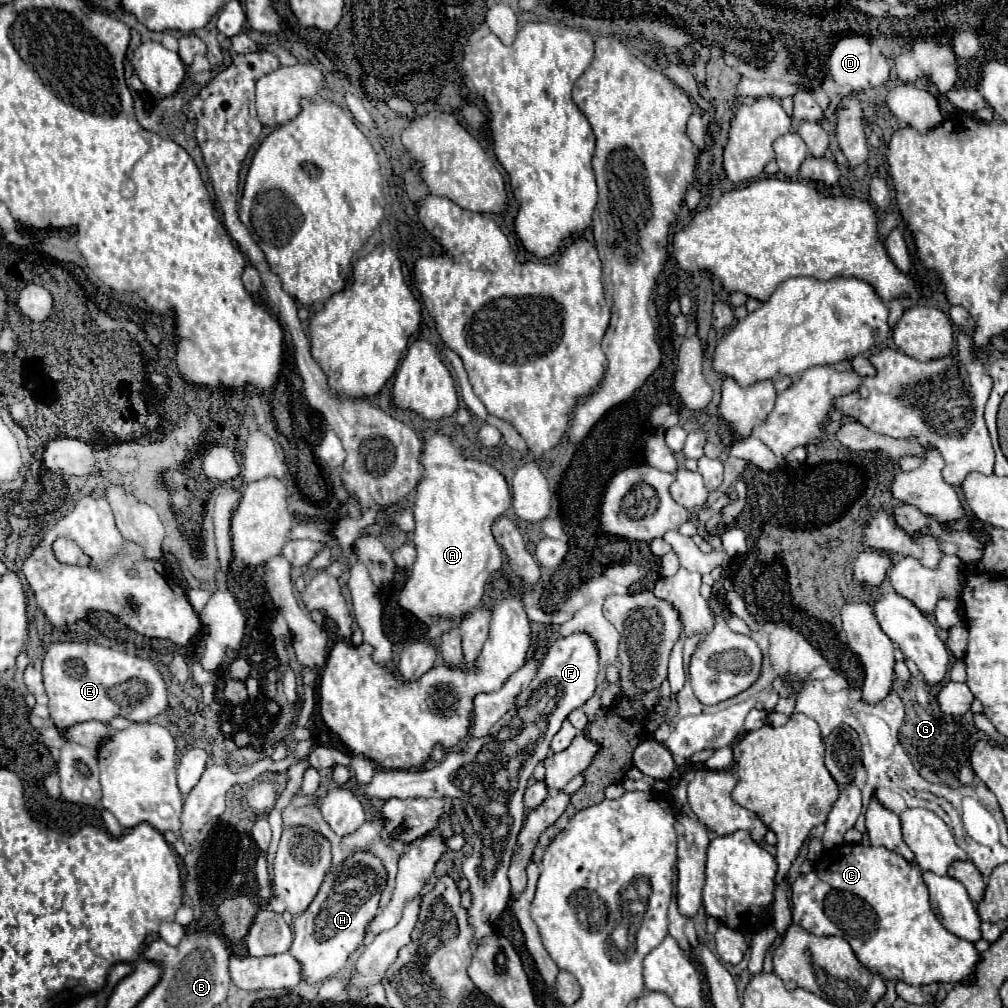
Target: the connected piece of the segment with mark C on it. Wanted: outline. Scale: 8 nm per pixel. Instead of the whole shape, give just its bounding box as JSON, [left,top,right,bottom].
[791,844,979,984]

